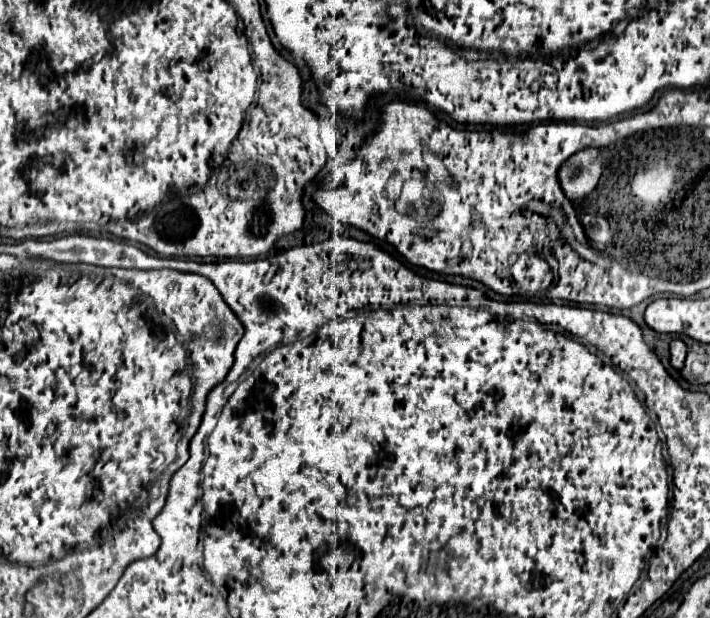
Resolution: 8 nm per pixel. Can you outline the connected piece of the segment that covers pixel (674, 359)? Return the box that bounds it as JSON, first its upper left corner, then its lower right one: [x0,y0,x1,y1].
[671,338,687,370]

